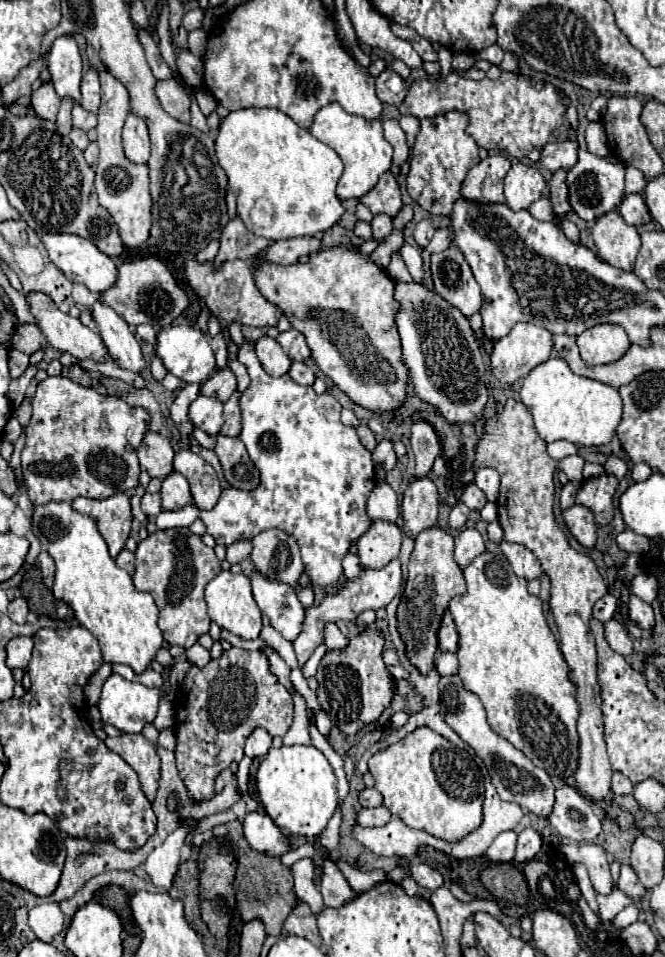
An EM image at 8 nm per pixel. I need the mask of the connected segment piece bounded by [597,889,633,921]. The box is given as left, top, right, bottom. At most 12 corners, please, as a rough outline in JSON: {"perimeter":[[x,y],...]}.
{"perimeter":[[623,891],[597,895],[599,911],[611,921],[621,909],[633,903]]}

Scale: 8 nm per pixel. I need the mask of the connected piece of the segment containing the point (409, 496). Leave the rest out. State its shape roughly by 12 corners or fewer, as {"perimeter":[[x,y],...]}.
{"perimeter":[[413,479],[401,503],[403,533],[415,539],[437,525],[431,479]]}

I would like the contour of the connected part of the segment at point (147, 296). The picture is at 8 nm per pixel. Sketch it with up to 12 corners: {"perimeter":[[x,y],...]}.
{"perimeter":[[125,261],[99,301],[129,327],[169,327],[189,305],[165,263]]}

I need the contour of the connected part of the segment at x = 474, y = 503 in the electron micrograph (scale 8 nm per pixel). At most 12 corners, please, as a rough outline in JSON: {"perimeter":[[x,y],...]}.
{"perimeter":[[475,483],[467,485],[461,501],[483,509],[487,497]]}

